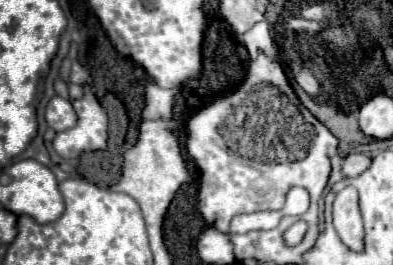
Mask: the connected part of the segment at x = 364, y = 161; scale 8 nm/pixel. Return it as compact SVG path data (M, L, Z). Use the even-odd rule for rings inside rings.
M350 154L346 156L346 162L344 162L344 176L346 178L354 178L354 176L360 176L368 166L370 166L370 156L366 154Z

